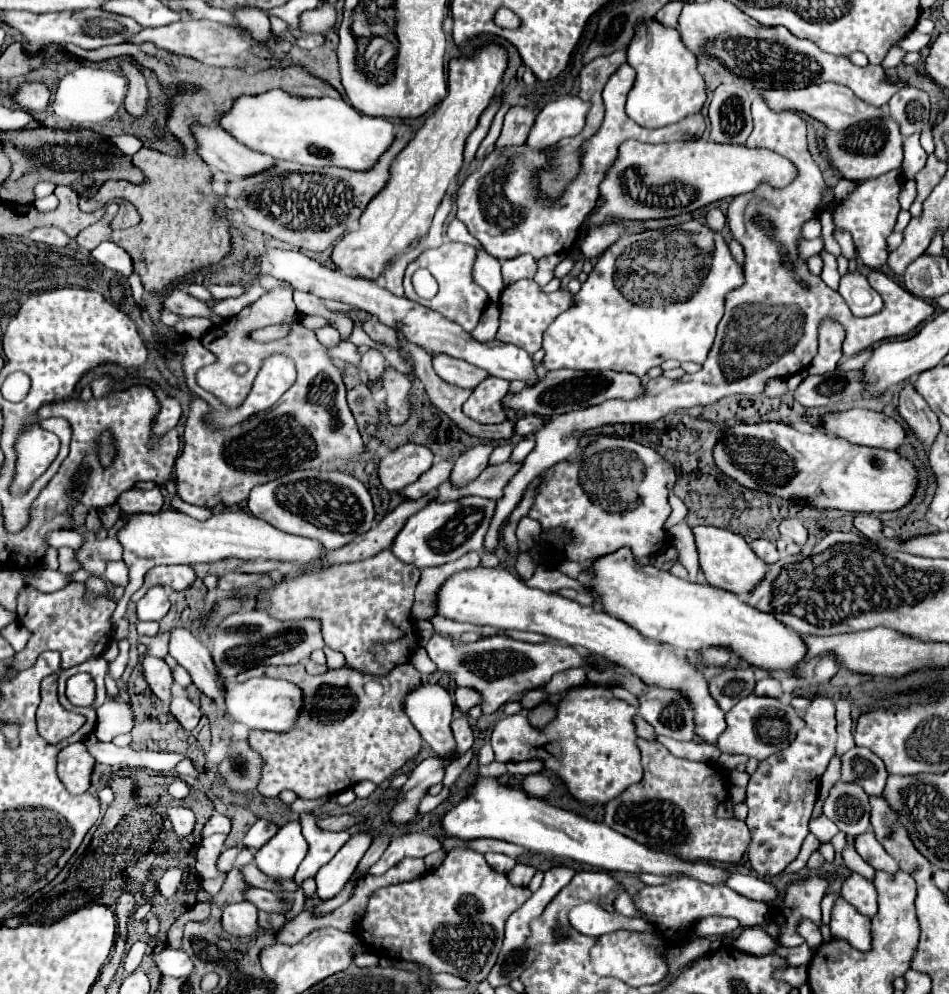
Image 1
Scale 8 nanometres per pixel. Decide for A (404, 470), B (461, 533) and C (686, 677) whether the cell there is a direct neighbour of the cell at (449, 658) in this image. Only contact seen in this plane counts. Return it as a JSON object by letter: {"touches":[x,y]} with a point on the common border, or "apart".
{"A":"apart","B":"apart","C":{"touches":[571,646]}}

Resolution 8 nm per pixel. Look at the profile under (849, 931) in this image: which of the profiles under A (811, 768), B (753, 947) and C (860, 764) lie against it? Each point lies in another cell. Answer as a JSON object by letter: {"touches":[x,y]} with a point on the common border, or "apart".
{"A":"apart","B":"apart","C":"apart"}

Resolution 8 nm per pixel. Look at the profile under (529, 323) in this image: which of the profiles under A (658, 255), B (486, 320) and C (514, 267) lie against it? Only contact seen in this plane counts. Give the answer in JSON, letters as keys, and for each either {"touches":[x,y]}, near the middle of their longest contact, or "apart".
{"A":{"touches":[554,319]},"B":{"touches":[499,319]},"C":{"touches":[518,280]}}

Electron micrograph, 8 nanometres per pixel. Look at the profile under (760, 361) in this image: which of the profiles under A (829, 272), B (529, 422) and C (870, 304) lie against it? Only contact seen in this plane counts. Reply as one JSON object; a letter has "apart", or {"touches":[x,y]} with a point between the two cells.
{"A":{"touches":[826,284]},"B":{"touches":[540,428]},"C":{"touches":[878,293]}}

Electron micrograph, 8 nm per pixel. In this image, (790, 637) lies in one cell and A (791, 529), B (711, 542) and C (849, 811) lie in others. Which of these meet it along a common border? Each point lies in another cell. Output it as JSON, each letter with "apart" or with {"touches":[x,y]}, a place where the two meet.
{"A":"apart","B":{"touches":[723,589]},"C":"apart"}

